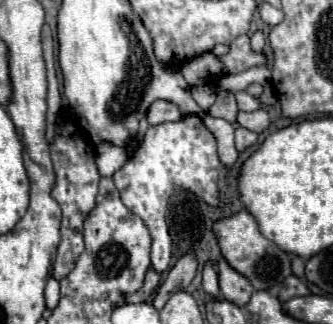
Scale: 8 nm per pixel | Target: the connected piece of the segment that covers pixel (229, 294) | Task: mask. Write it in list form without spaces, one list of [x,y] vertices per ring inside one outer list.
[[[224,258],[218,260],[218,280],[222,296],[238,306],[246,304],[254,292],[252,284],[240,272],[236,272]]]

